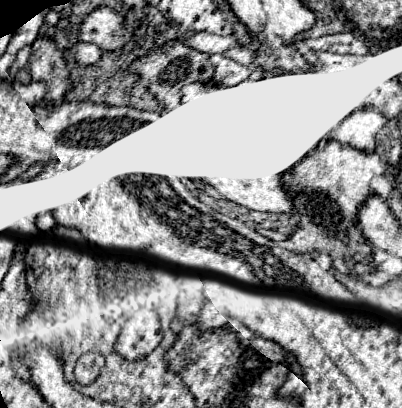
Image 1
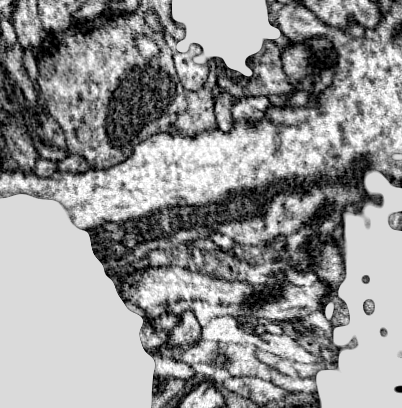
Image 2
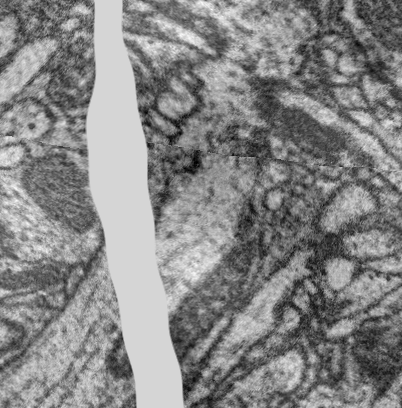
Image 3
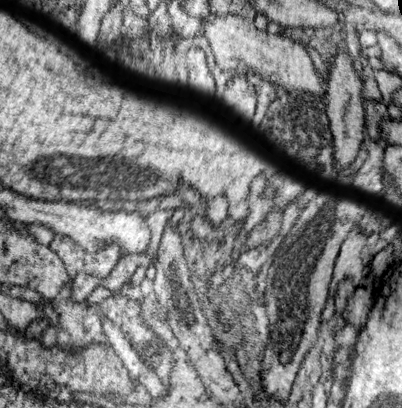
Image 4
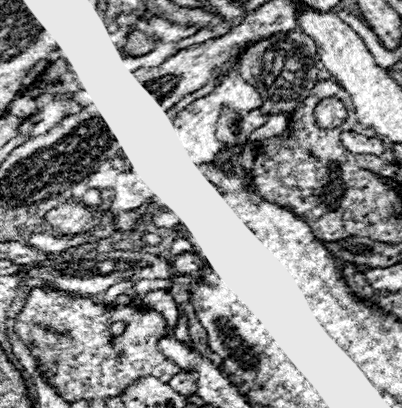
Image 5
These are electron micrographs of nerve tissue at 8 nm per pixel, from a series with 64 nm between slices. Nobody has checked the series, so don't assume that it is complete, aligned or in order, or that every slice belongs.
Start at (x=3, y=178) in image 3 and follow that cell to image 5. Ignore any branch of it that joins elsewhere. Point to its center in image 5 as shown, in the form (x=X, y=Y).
(x=336, y=193)

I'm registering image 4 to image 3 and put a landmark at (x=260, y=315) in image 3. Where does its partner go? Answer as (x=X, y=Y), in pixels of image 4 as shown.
(x=103, y=231)

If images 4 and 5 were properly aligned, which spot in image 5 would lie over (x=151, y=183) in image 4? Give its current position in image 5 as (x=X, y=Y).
(x=195, y=288)

